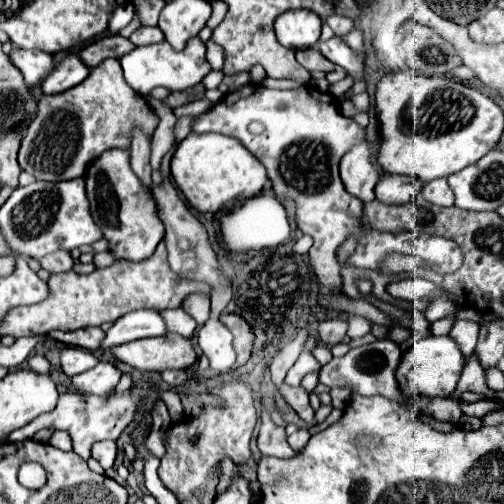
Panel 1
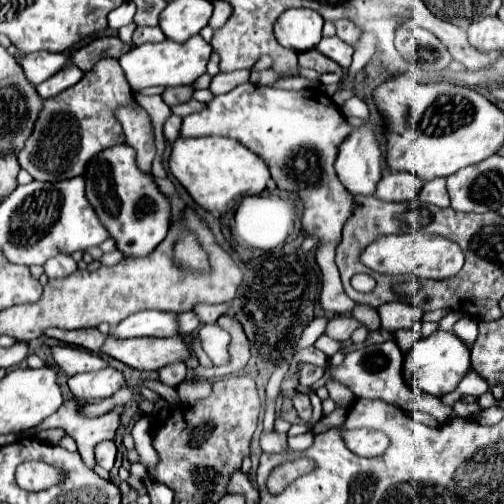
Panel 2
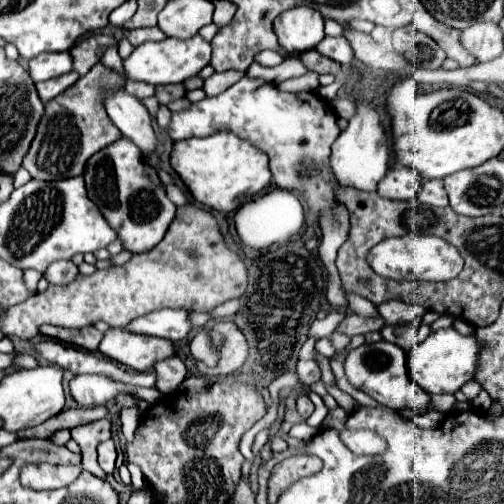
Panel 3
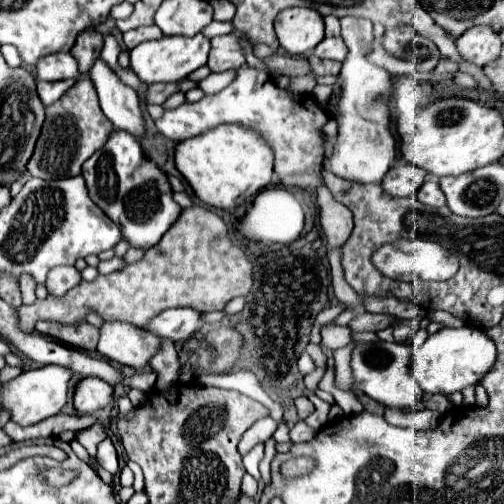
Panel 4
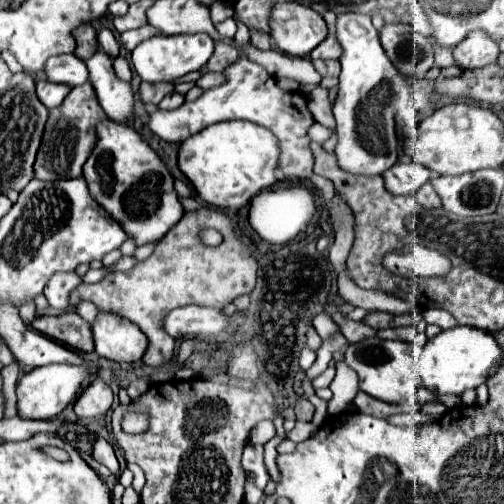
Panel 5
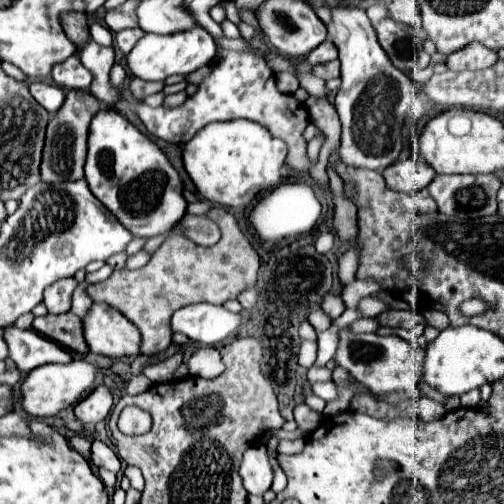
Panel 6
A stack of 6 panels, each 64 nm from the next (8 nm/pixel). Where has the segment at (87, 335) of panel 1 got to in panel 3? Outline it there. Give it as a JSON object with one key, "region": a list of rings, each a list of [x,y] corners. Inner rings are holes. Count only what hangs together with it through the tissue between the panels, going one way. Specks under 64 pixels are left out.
{"region":[[[44,324],[44,326],[40,326],[40,334],[66,342],[66,344],[72,344],[72,346],[78,346],[78,348],[84,348],[84,350],[90,350],[90,352],[94,352],[102,340],[102,332],[98,332],[94,326],[62,328],[62,326]]]}

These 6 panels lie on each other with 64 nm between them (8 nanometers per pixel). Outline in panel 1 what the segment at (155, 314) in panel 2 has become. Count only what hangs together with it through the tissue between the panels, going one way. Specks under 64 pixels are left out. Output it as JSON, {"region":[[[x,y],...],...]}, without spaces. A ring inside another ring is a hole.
{"region":[[[156,310],[128,312],[120,320],[116,320],[112,324],[112,328],[106,332],[102,350],[132,342],[132,340],[150,338],[150,336],[164,336],[164,334],[168,334],[168,330],[166,330],[166,322],[160,316],[160,312],[156,312]]]}

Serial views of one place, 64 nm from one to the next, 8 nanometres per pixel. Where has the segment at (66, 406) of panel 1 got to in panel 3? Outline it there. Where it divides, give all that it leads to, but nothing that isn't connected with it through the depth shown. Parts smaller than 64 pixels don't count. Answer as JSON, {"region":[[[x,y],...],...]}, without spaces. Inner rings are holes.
{"region":[[[102,418],[102,420],[96,420],[92,424],[76,426],[70,432],[72,432],[72,438],[82,448],[82,468],[88,470],[88,472],[92,472],[94,476],[106,480],[104,470],[96,462],[96,446],[100,442],[104,442],[104,440],[110,438],[110,420],[108,418]]]}

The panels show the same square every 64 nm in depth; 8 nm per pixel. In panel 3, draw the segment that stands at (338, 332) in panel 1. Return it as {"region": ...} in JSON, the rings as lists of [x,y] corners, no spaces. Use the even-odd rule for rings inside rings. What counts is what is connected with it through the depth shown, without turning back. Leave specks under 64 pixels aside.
{"region":[[[348,312],[348,316],[338,326],[338,330],[344,332],[346,336],[356,336],[356,334],[366,334],[366,332],[378,332],[384,326],[386,326],[386,322],[382,316],[364,318],[364,316],[358,316],[354,312]]]}

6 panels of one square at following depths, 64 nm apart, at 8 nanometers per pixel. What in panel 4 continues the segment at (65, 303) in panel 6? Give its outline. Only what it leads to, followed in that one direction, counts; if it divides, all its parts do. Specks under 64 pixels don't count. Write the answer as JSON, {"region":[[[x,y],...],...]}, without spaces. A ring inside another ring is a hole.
{"region":[[[64,266],[64,268],[54,268],[54,272],[48,272],[48,280],[46,280],[46,290],[50,296],[54,298],[62,298],[70,288],[74,288],[76,284],[80,284],[80,272],[72,266]]]}

